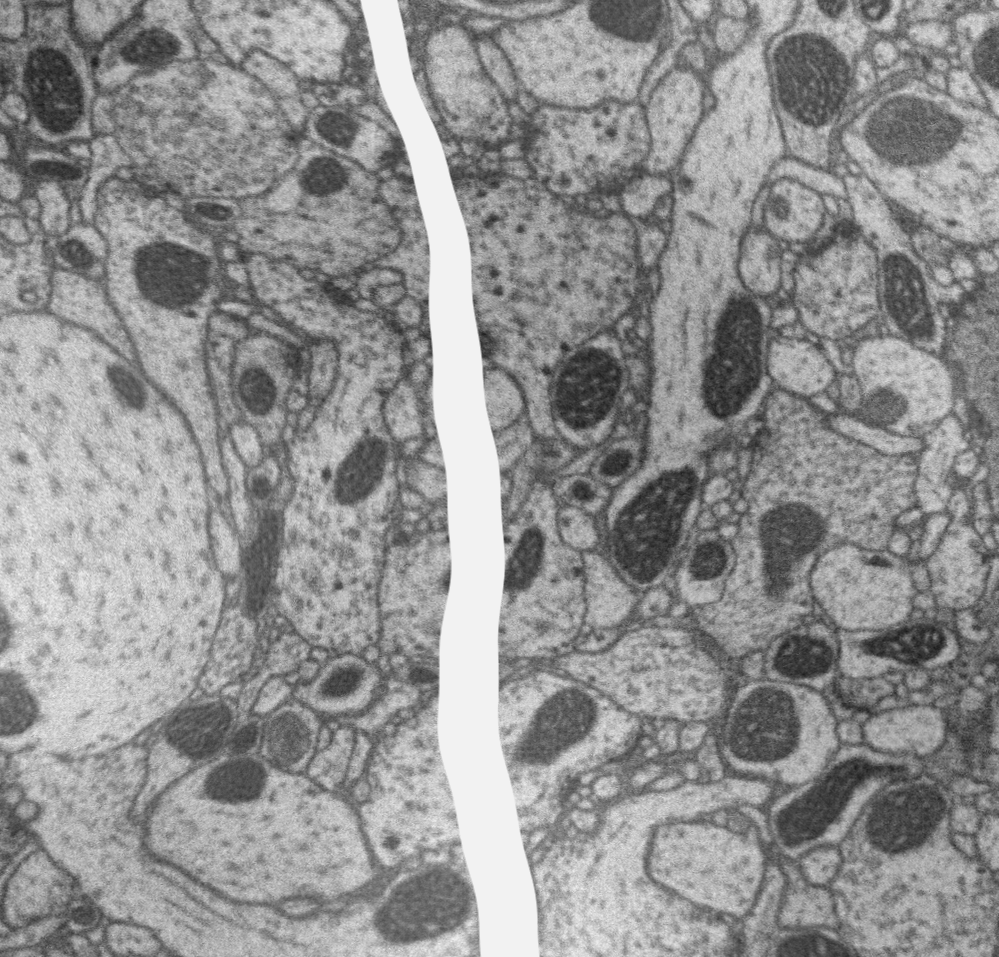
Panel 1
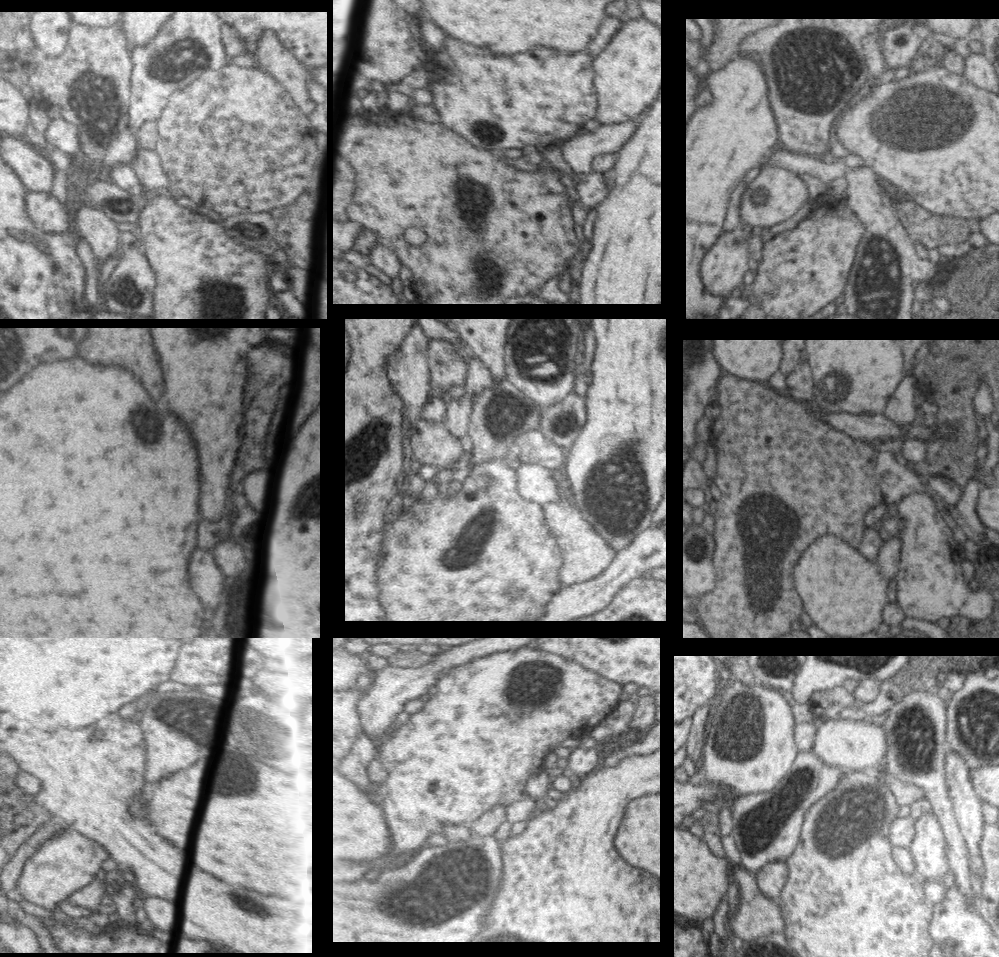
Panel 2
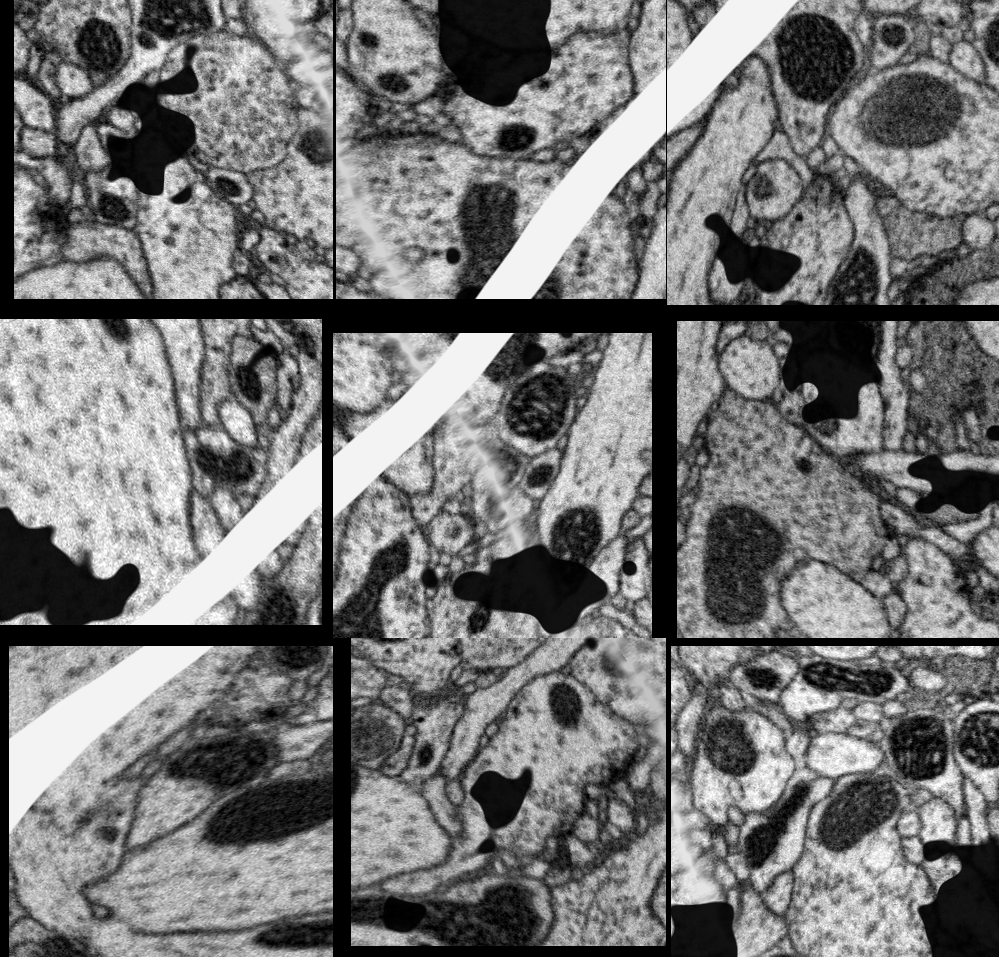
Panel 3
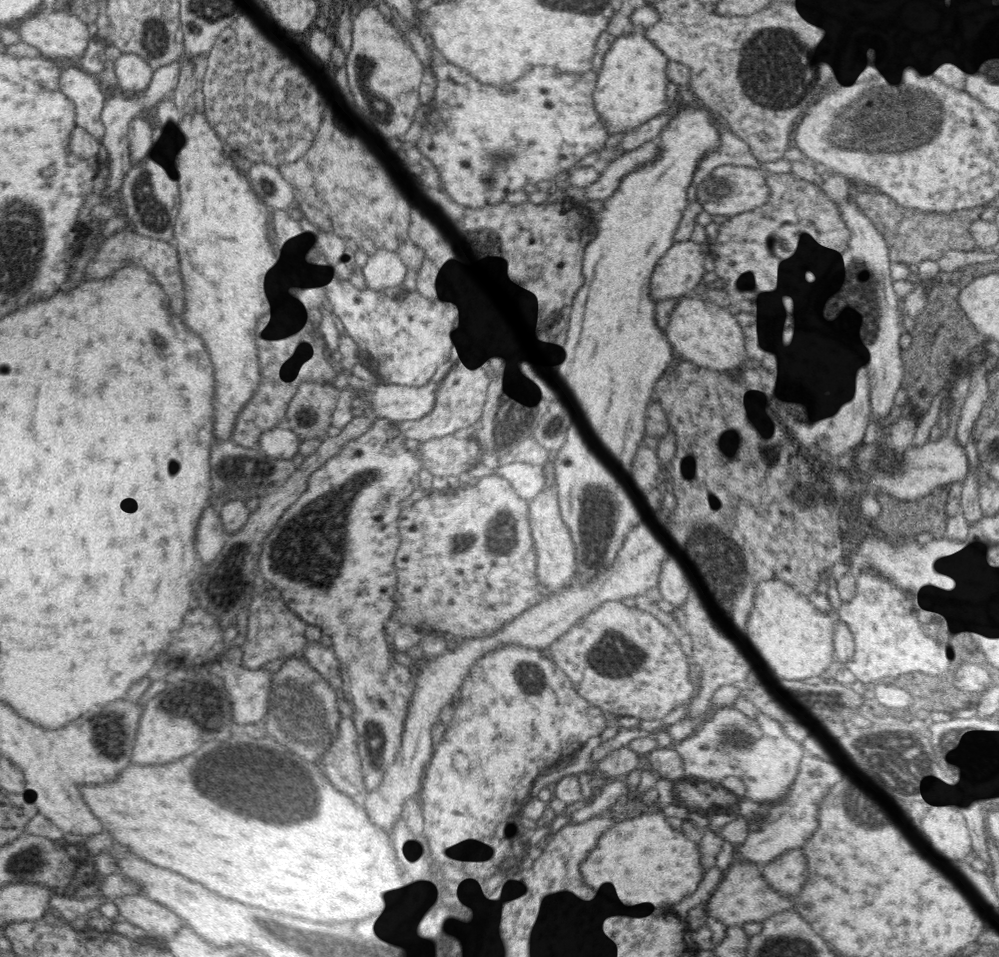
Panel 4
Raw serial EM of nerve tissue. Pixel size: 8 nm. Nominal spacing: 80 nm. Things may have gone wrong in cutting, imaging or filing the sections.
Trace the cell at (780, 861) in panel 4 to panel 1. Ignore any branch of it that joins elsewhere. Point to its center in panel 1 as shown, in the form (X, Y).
(818, 867)

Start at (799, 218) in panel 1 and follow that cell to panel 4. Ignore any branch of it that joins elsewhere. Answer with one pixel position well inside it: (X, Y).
(733, 189)

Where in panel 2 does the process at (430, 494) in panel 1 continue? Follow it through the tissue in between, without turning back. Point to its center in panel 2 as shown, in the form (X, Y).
(433, 443)

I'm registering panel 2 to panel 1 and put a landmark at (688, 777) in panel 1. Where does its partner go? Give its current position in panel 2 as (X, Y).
(678, 780)

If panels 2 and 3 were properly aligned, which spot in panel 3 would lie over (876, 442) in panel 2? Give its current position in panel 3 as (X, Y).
(879, 484)

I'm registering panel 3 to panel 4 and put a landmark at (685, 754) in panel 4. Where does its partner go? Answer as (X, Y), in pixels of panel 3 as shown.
(687, 776)

